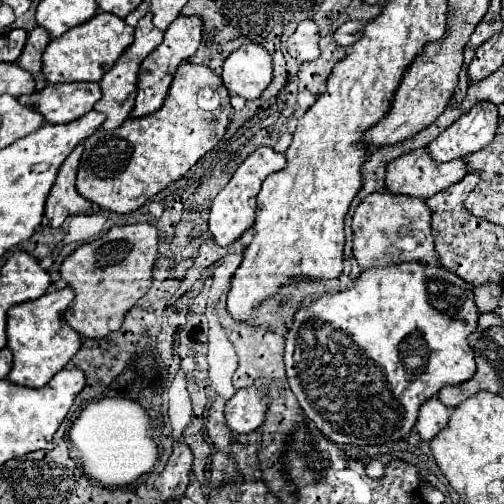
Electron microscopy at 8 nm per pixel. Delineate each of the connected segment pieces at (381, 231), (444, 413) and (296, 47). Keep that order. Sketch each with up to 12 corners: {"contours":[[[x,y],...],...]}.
{"contours":[[[380,189],[352,215],[362,269],[440,265],[426,201]],[[434,397],[422,407],[416,429],[430,441],[448,423],[448,409]],[[302,21],[286,41],[298,61],[320,55],[320,31],[314,21]]]}

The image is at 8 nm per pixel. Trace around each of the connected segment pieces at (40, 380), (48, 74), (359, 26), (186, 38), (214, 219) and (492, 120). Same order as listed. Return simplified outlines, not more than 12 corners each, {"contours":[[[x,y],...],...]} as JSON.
{"contours":[[[74,291],[8,311],[8,381],[40,389],[80,349]],[[96,13],[52,39],[48,83],[100,81],[134,41],[134,27]],[[348,21],[334,31],[332,39],[342,47],[360,37],[364,21]],[[180,15],[140,65],[130,117],[162,107],[180,61],[202,39],[202,21]],[[258,147],[210,207],[208,227],[230,245],[252,223],[262,181],[286,157]],[[474,105],[428,151],[452,161],[484,149],[496,135],[498,107]]]}

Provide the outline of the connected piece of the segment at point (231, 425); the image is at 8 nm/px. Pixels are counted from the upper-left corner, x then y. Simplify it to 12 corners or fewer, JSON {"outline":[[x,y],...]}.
{"outline":[[238,389],[224,407],[226,427],[250,433],[264,421],[268,399]]}

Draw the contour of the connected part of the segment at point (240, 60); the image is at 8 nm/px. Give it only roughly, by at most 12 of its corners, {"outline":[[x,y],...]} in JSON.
{"outline":[[242,45],[222,65],[230,95],[256,99],[272,81],[272,59]]}

